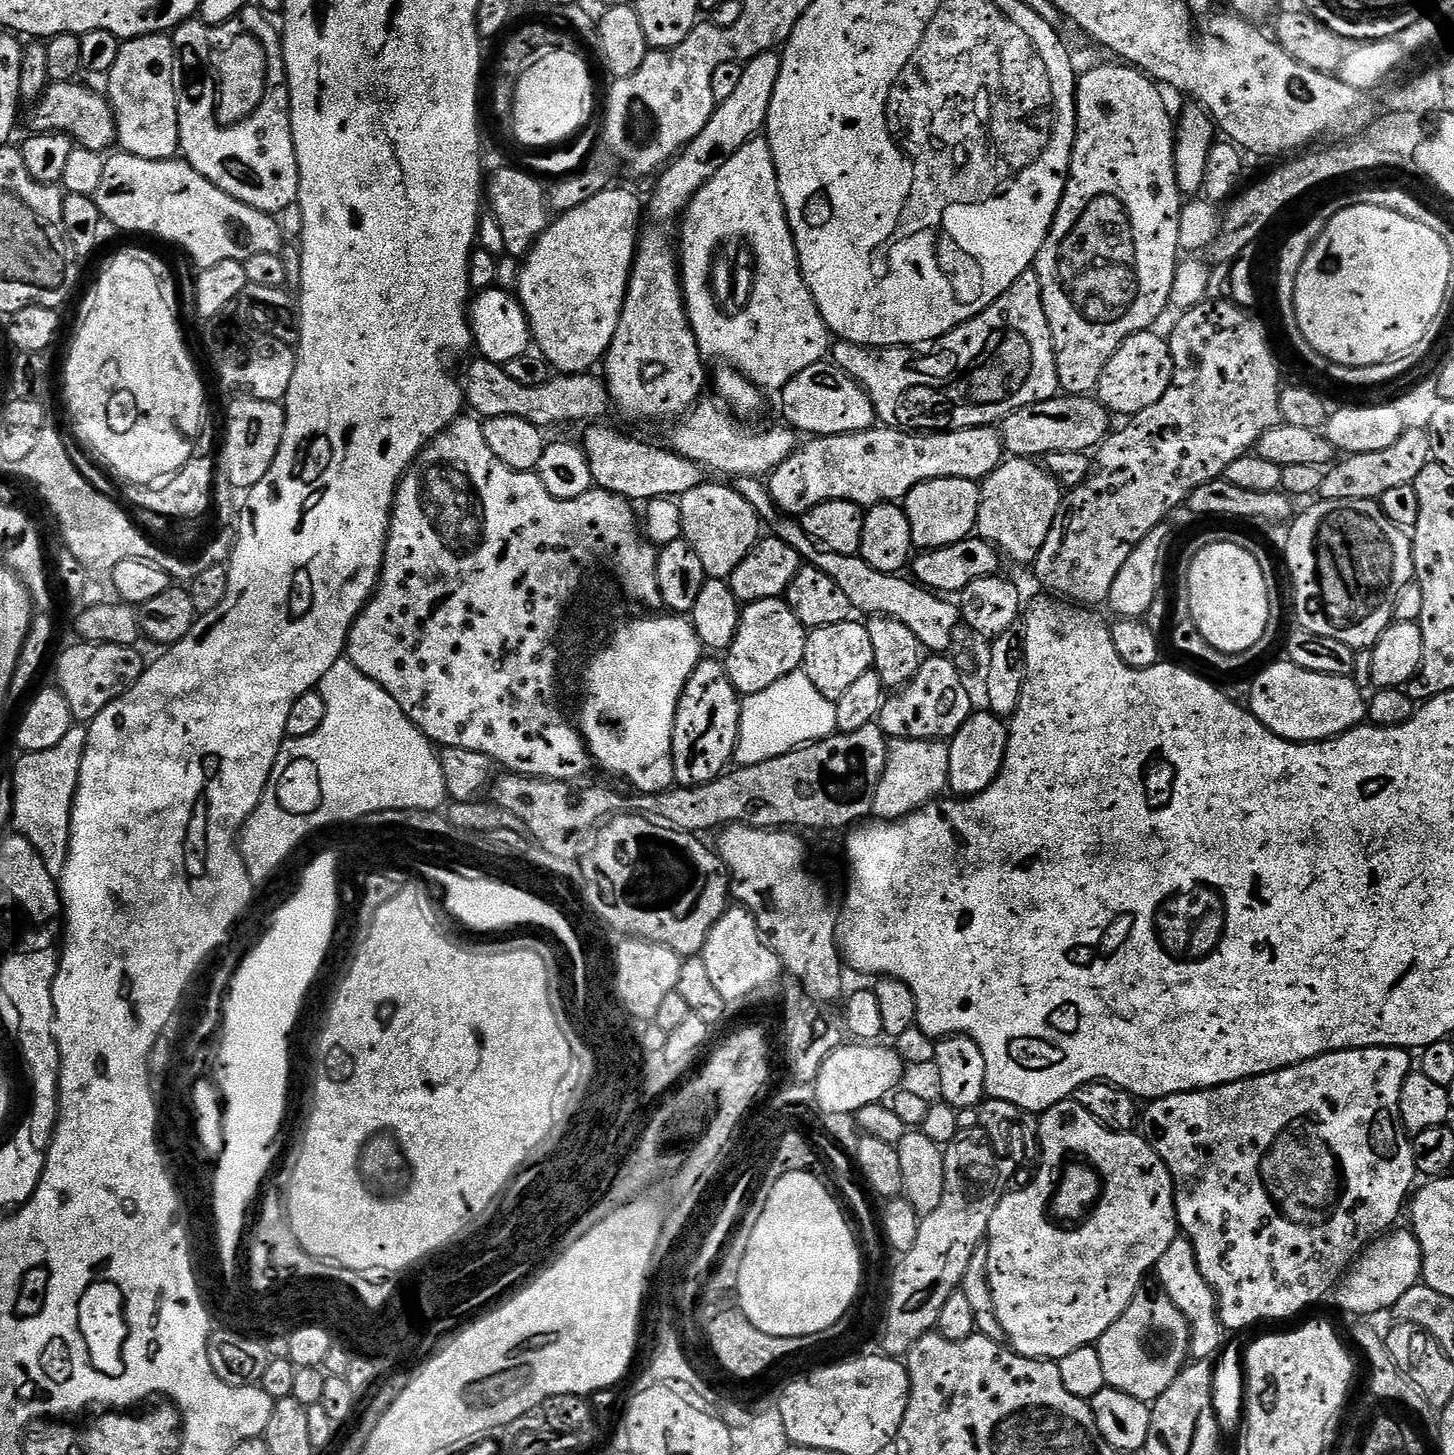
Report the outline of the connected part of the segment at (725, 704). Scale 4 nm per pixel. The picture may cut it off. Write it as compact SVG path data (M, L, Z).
M701 659L682 690L672 731L672 761L679 787L709 784L724 775L733 763L740 733L741 703L742 697L730 682L727 667L721 661L719 664L716 660Z

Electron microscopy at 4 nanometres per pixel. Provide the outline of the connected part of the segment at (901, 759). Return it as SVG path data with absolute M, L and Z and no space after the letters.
M892 740L888 761L874 794L871 815L877 816L877 821L891 822L919 812L925 804L945 795L949 774L950 750L947 743L938 740Z

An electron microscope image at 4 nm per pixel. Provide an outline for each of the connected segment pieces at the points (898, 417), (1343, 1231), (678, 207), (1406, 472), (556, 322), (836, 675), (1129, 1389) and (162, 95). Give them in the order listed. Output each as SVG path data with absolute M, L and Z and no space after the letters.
M1035 270L1023 272L982 314L978 314L974 319L959 324L951 332L940 336L936 340L931 340L928 344L919 346L905 346L902 348L867 348L861 344L852 344L849 340L840 340L833 343L830 348L830 360L836 367L841 368L850 378L854 378L866 390L870 402L876 411L877 421L885 428L899 428L905 432L913 434L931 434L934 432L957 432L963 428L983 428L985 426L996 426L1003 422L1014 410L1022 410L1022 406L1030 406L1034 402L1046 402L1053 400L1061 391L1058 370L1056 369L1056 351L1052 345L1052 335L1050 334L1050 322L1046 322L1046 310L1042 306L1042 286L1040 276Z
M1348 1048L1344 1052L1327 1052L1325 1056L1267 1072L1265 1076L1251 1076L1248 1080L1221 1084L1218 1087L1218 1114L1226 1114L1226 1132L1188 1132L1176 1116L1152 1114L1149 1108L1143 1109L1142 1135L1172 1175L1172 1186L1176 1190L1176 1223L1179 1231L1194 1246L1205 1282L1216 1291L1220 1322L1225 1329L1248 1328L1259 1320L1288 1320L1303 1308L1318 1303L1327 1292L1329 1295L1335 1289L1352 1261L1373 1240L1395 1225L1392 1223L1399 1218L1400 1211L1403 1208L1405 1211L1406 1201L1413 1191L1412 1183L1418 1180L1412 1146L1400 1123L1402 1086L1413 1068L1413 1053L1402 1048Z
M773 50L763 52L747 61L742 70L742 82L734 89L734 94L726 102L716 105L710 122L700 131L682 151L659 173L660 181L652 192L652 201L647 201L646 212L656 220L672 220L681 215L703 186L746 142L757 139L765 131L770 110L770 98L774 98L774 85L780 73L781 53Z
M1409 427L1400 435L1398 442L1394 442L1394 446L1386 446L1386 450L1353 452L1340 459L1325 471L1319 495L1325 500L1379 501L1386 490L1416 483L1418 474L1422 474L1424 467L1432 460L1432 447L1423 427Z
M610 186L602 194L594 194L590 202L582 202L582 206L574 206L574 210L559 213L549 223L548 228L536 240L536 244L528 251L526 259L523 261L524 269L520 272L520 292L518 299L524 308L524 313L528 316L528 327L532 330L532 339L535 347L541 356L548 359L553 369L560 374L588 374L593 371L592 368L601 363L608 354L608 347L614 338L614 330L618 330L618 322L622 314L624 305L624 296L628 292L628 277L632 275L632 261L636 258L636 249L638 247L638 235L636 236L636 227L640 224L640 212L642 216L642 200L632 192L627 192L624 188Z
M849 618L842 622L834 622L834 626L822 626L809 631L802 671L808 675L810 682L814 682L814 686L818 686L818 690L822 690L826 698L835 702L842 698L842 694L846 694L846 690L850 690L850 686L854 686L856 679L862 678L862 674L873 671L873 662L874 645L870 643L867 627L863 623L859 624L856 618Z
M1163 1290L1155 1291L1136 1292L1118 1322L1114 1322L1094 1345L1098 1358L1102 1358L1105 1385L1145 1402L1156 1401L1190 1360L1188 1351L1192 1335L1182 1310L1170 1302Z
M168 34L155 36L139 36L133 40L123 41L118 50L118 58L114 58L114 66L106 74L108 89L106 95L108 103L112 106L112 112L116 116L116 138L119 147L131 156L146 158L147 160L171 160L180 152L180 127L178 126L178 65L176 63L176 48L172 44L172 37Z

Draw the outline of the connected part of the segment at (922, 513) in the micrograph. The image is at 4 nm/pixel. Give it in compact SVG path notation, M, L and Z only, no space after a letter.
M938 478L916 484L902 500L903 510L910 522L913 545L920 550L931 550L969 539L976 526L979 505L980 484L975 480Z

